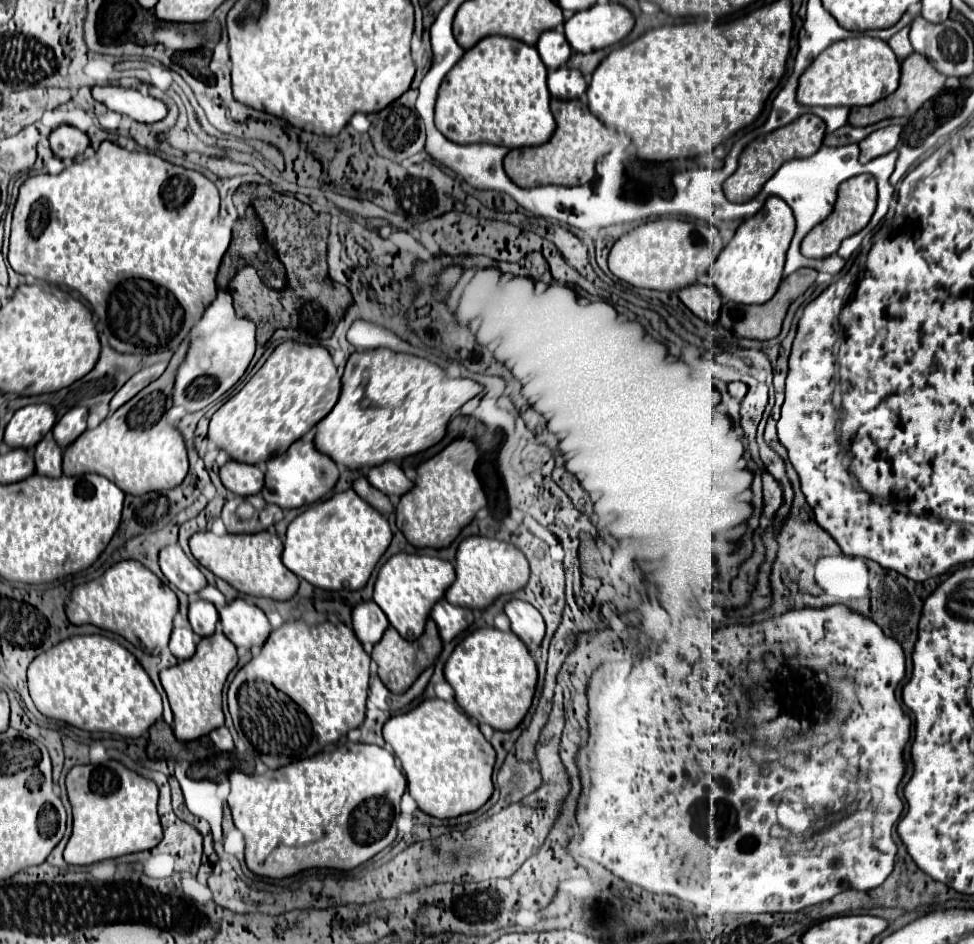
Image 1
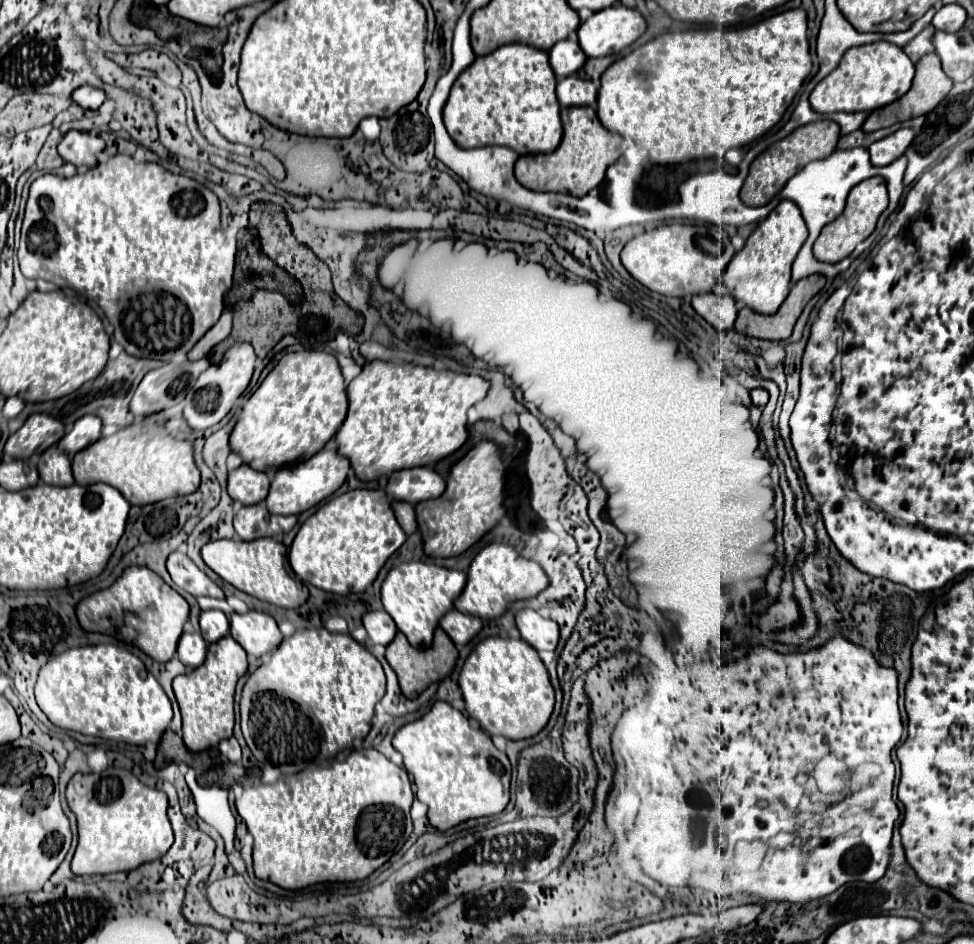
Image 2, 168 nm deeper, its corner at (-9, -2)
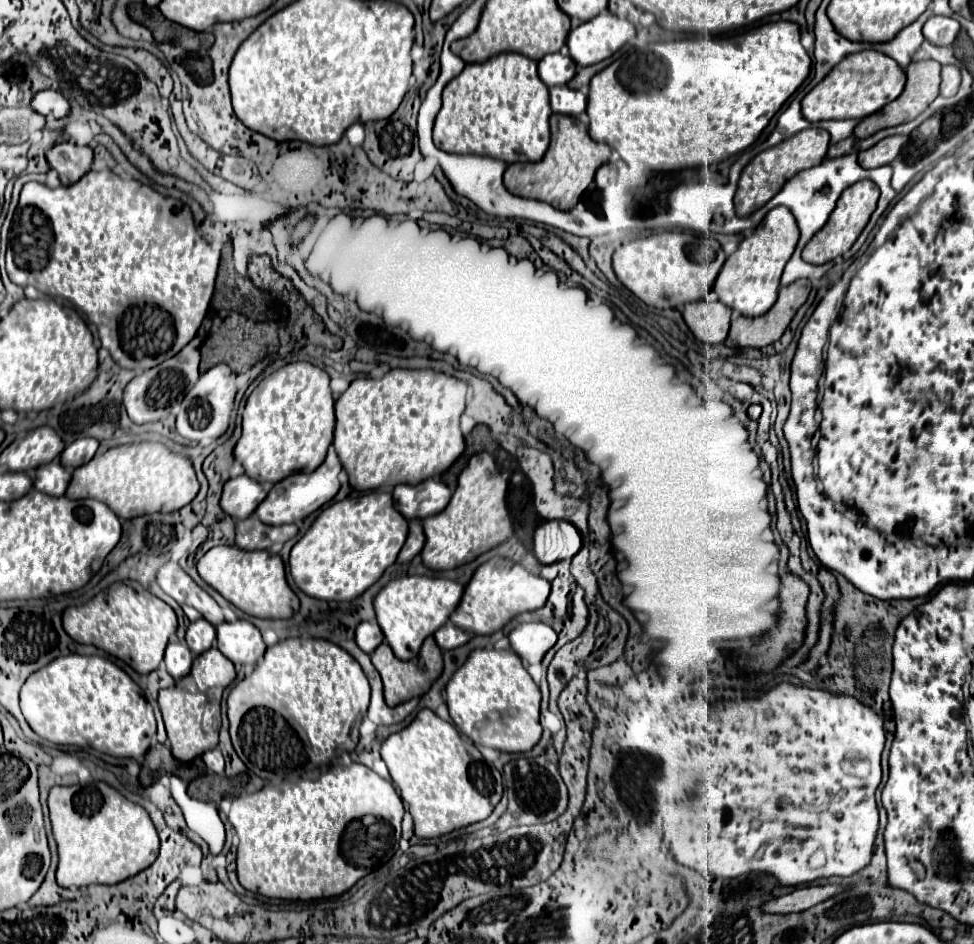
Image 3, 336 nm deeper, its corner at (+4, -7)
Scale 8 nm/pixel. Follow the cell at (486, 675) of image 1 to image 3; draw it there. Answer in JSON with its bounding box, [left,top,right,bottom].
[447,650,541,752]

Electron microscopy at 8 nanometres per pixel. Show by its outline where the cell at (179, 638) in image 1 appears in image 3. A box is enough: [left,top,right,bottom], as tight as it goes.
[165,640,191,680]

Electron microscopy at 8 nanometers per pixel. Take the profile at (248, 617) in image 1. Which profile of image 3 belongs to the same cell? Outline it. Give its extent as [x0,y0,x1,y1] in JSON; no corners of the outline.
[217,620,265,664]

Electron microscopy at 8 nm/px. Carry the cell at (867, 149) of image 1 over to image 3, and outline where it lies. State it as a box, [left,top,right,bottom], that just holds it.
[859,136,907,168]

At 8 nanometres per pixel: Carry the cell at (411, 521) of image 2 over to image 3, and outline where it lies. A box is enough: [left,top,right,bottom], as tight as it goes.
[399,520,425,562]

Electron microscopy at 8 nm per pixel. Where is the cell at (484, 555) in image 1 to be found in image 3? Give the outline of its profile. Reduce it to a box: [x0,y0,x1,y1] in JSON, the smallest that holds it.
[451,558,551,636]

